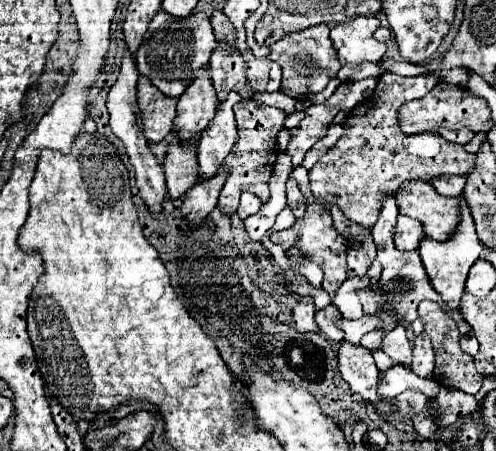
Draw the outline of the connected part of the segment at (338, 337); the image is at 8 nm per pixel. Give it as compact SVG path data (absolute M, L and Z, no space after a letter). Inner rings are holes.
M329 304L327 308L323 308L323 310L319 310L317 314L315 314L315 322L319 324L319 328L321 328L321 332L329 338L329 340L333 340L333 342L341 342L343 340L343 330L339 330L337 326L335 326L335 320L339 320L341 318L341 314L339 314L339 310L337 310L337 306L335 304Z

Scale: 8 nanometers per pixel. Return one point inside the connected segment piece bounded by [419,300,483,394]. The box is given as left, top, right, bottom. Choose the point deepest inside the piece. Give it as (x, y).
(453, 368)

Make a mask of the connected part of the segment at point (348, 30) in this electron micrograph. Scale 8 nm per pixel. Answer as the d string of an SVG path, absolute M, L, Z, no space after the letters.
M359 16L347 22L339 22L331 28L331 40L341 64L379 62L387 52L383 42L373 38L373 32L381 26L375 16Z

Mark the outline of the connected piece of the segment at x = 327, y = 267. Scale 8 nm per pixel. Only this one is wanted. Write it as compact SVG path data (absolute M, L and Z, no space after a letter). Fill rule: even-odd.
M312 203L307 206L305 216L299 218L289 230L283 230L283 232L275 232L271 234L271 242L279 244L285 254L291 250L291 248L297 248L303 256L307 256L309 260L317 262L325 274L323 278L323 288L329 292L329 296L335 296L335 292L339 290L339 286L345 282L345 274L347 274L347 262L345 262L345 256L347 256L347 242L337 234L333 225L333 220L330 214L330 210L325 208L321 204Z

